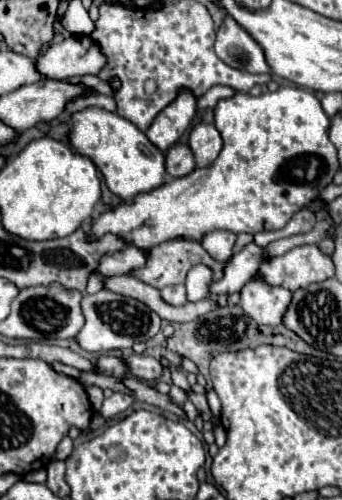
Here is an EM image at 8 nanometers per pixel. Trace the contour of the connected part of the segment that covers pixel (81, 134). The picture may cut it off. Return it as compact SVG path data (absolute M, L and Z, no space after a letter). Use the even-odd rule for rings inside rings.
M89 107L73 115L73 129L69 133L71 145L77 153L89 157L101 171L107 187L117 197L131 201L135 195L161 187L165 183L165 155L159 151L131 121L117 113Z

